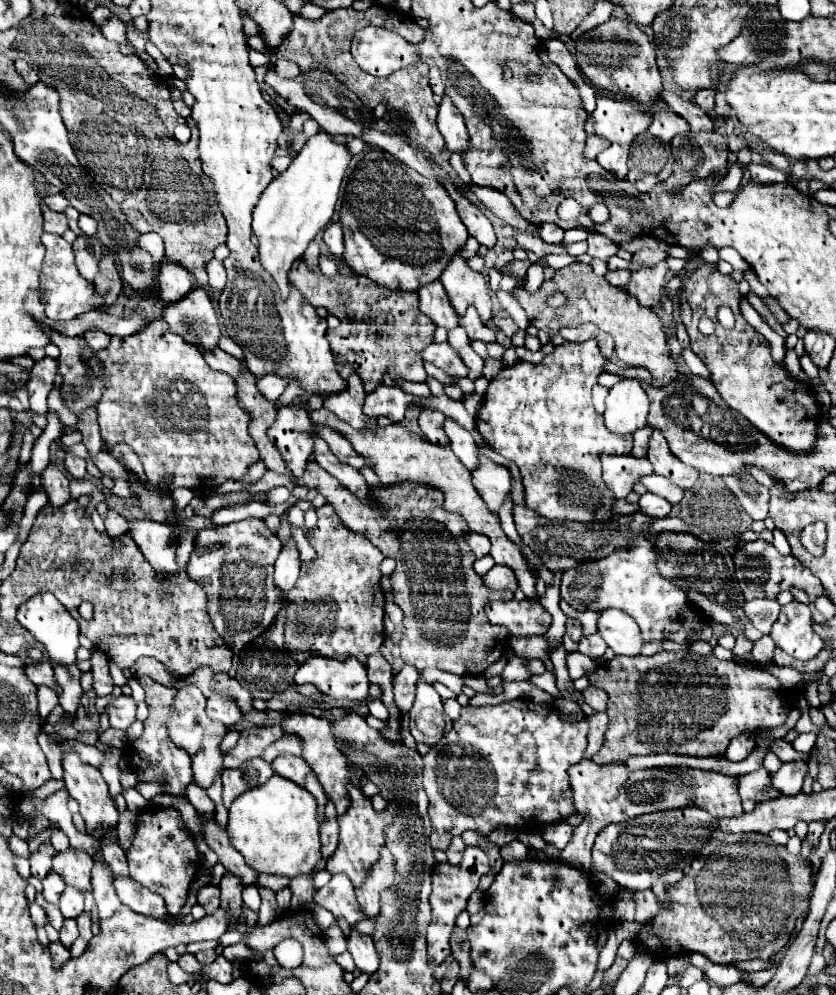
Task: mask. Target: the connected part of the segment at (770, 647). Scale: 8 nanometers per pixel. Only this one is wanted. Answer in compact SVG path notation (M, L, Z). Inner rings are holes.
M766 635L766 637L762 637L762 639L758 639L758 641L754 643L752 655L754 655L754 659L756 659L758 663L770 663L772 657L774 657L774 649L776 649L774 641Z

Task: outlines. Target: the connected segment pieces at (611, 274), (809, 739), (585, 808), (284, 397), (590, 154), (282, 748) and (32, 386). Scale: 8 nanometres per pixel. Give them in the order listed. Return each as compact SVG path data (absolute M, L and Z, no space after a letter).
M616 269L616 271L608 271L604 277L608 279L610 285L618 287L618 285L628 283L628 279L630 279L630 271L628 271L628 269Z
M802 733L794 743L794 749L796 751L804 751L804 753L810 753L812 749L814 749L814 745L816 745L816 733Z
M580 761L568 771L570 787L574 791L574 805L584 815L584 821L574 827L572 839L568 841L566 849L560 853L562 861L582 869L592 871L592 843L598 831L602 831L610 823L624 823L628 817L638 817L644 813L644 787L634 787L640 781L634 779L634 773L626 769L624 763L612 763L606 767L596 765L594 761Z
M293 379L288 384L289 385L286 385L284 393L281 395L280 399L275 402L276 409L289 405L296 396L304 392L304 389L300 387L300 383L298 383L296 379Z
M592 135L587 138L585 150L584 150L584 157L587 160L596 159L598 153L608 147L608 141L604 140L597 135Z
M282 737L272 743L272 747L278 753L290 753L290 755L300 755L302 753L302 743L298 737Z
M44 357L42 361L36 361L36 365L30 371L30 379L26 383L28 389L28 399L30 407L34 413L48 413L48 393L54 387L54 377L56 377L56 361L50 357Z

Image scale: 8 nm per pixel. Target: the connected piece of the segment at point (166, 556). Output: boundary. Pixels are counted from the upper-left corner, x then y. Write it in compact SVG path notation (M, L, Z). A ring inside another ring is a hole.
M144 519L144 521L130 521L128 533L144 553L146 561L158 573L166 573L166 565L176 565L176 557L174 557L176 547L170 545L170 537L172 537L170 527Z

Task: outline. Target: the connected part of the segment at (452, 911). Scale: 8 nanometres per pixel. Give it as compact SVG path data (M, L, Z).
M466 847L464 859L460 865L450 865L448 861L438 863L438 869L434 871L432 877L432 895L430 895L430 905L432 905L432 923L428 925L426 933L426 947L428 947L428 963L430 965L442 965L444 959L450 955L450 935L454 931L454 921L456 917L466 909L466 903L470 895L478 889L478 881L484 873L488 873L488 857L480 847Z

